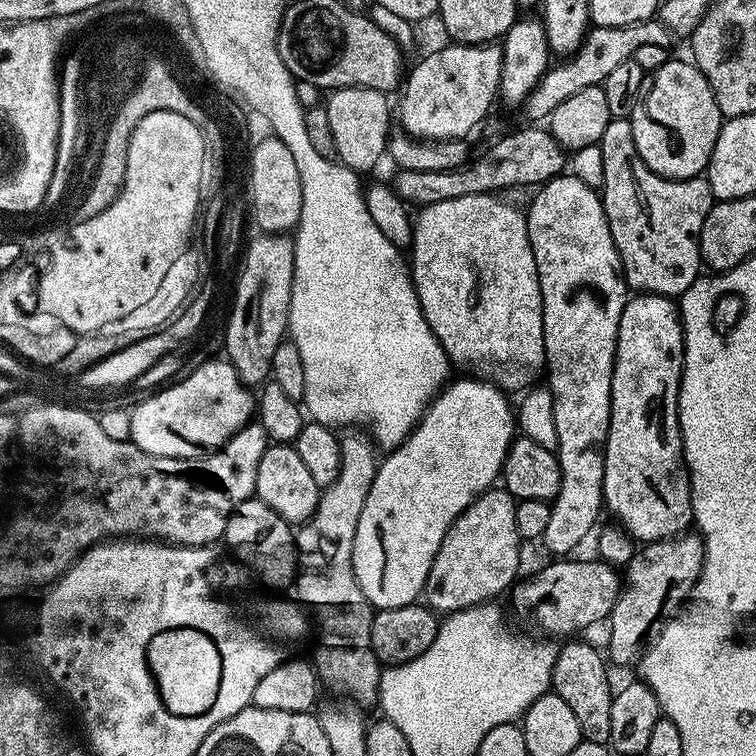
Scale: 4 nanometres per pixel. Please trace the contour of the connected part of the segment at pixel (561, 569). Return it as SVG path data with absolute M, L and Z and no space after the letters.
M576 558L553 559L553 564L548 564L541 572L534 573L529 580L521 579L511 589L512 608L516 611L517 618L526 627L533 628L528 630L541 637L568 638L573 634L583 633L580 632L583 628L588 628L599 620L604 622L611 617L612 607L620 593L621 573L601 558L572 559Z

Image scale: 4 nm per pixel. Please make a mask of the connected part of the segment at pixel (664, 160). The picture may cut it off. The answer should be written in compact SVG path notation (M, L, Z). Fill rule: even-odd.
M670 58L658 70L647 73L642 82L642 90L638 90L638 102L634 102L632 121L632 141L636 152L646 162L650 170L668 180L691 180L699 177L707 169L714 142L718 142L722 117L710 82L697 70L695 63L687 59Z

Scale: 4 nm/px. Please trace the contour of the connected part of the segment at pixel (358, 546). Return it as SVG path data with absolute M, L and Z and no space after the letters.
M453 379L428 405L404 443L391 449L385 455L388 457L379 461L370 494L366 494L366 506L362 506L352 543L352 565L354 578L373 609L397 608L421 599L442 538L446 538L452 523L464 513L466 506L470 506L473 498L497 483L508 447L517 435L518 425L513 405L508 405L509 397L487 380L463 379Z

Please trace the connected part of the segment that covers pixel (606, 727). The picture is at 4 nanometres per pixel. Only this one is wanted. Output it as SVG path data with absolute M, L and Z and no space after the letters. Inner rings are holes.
M572 638L568 644L556 653L556 661L552 667L552 687L566 706L578 718L581 737L590 744L607 745L610 741L610 706L614 695L614 684L608 681L608 668L606 656L592 644L580 640L584 638ZM608 667L608 668L607 668Z

